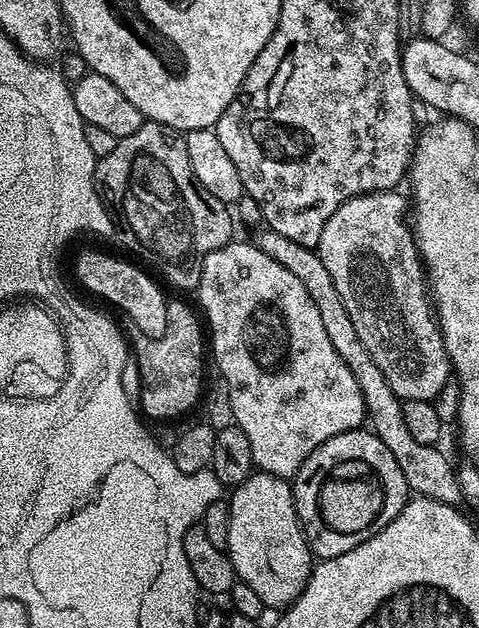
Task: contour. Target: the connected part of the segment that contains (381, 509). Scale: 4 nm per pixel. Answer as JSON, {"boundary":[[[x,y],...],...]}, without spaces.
{"boundary":[[[369,429],[339,433],[323,441],[292,476],[291,486],[305,540],[318,560],[339,557],[375,537],[395,521],[411,498],[398,462]]]}

